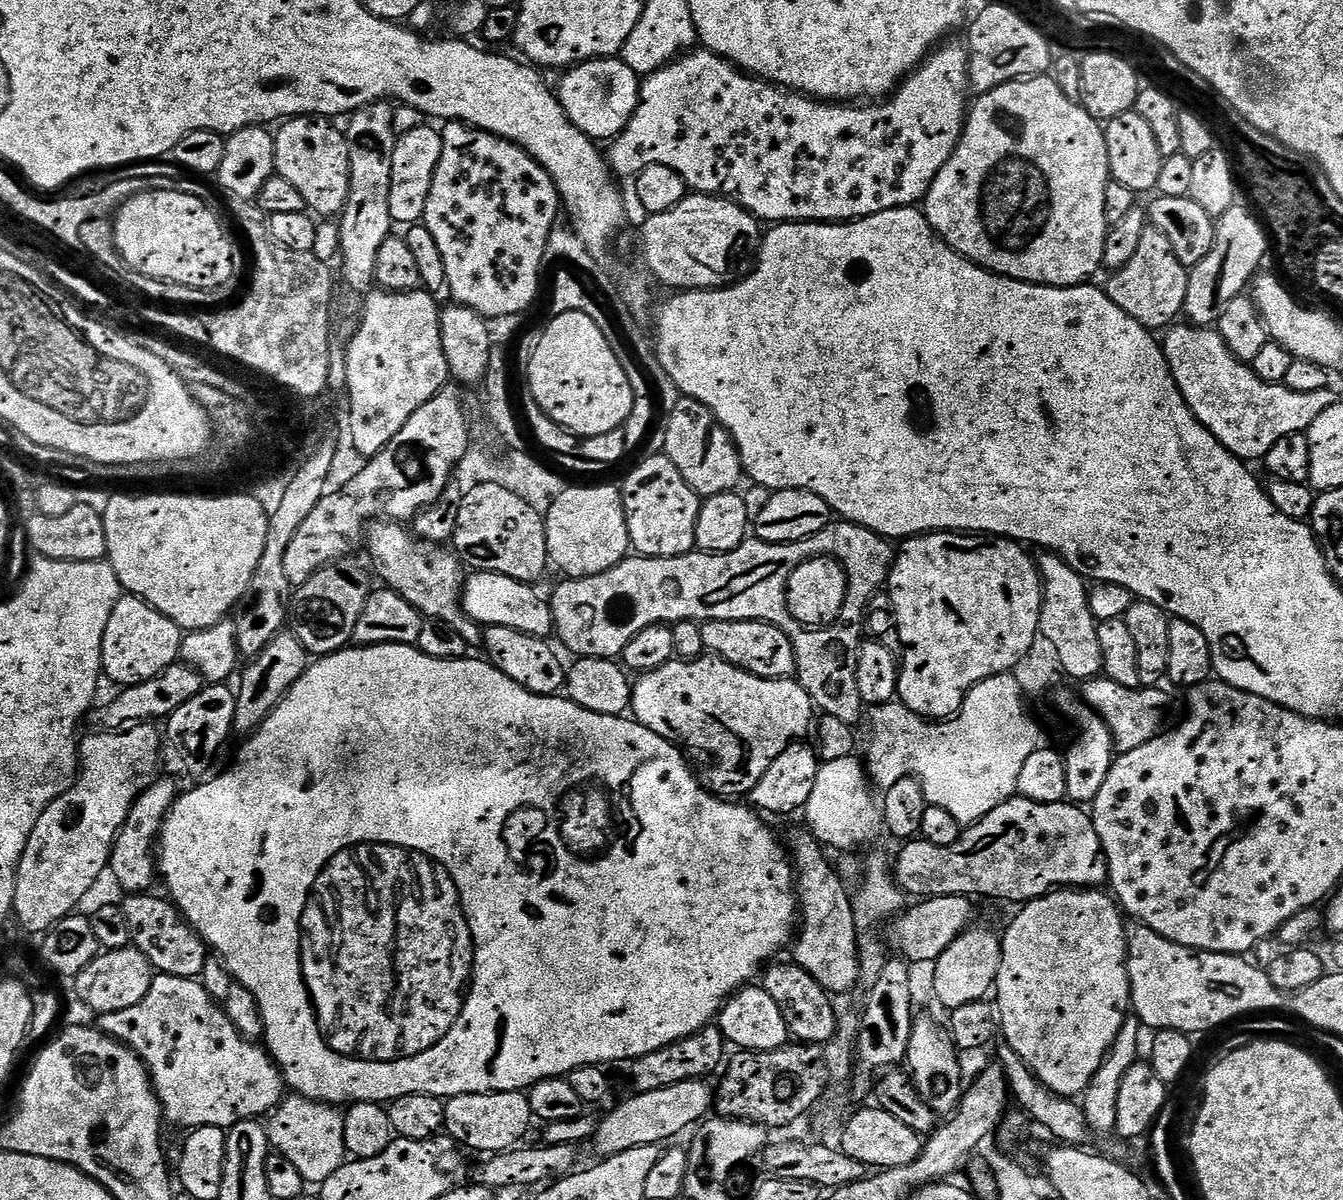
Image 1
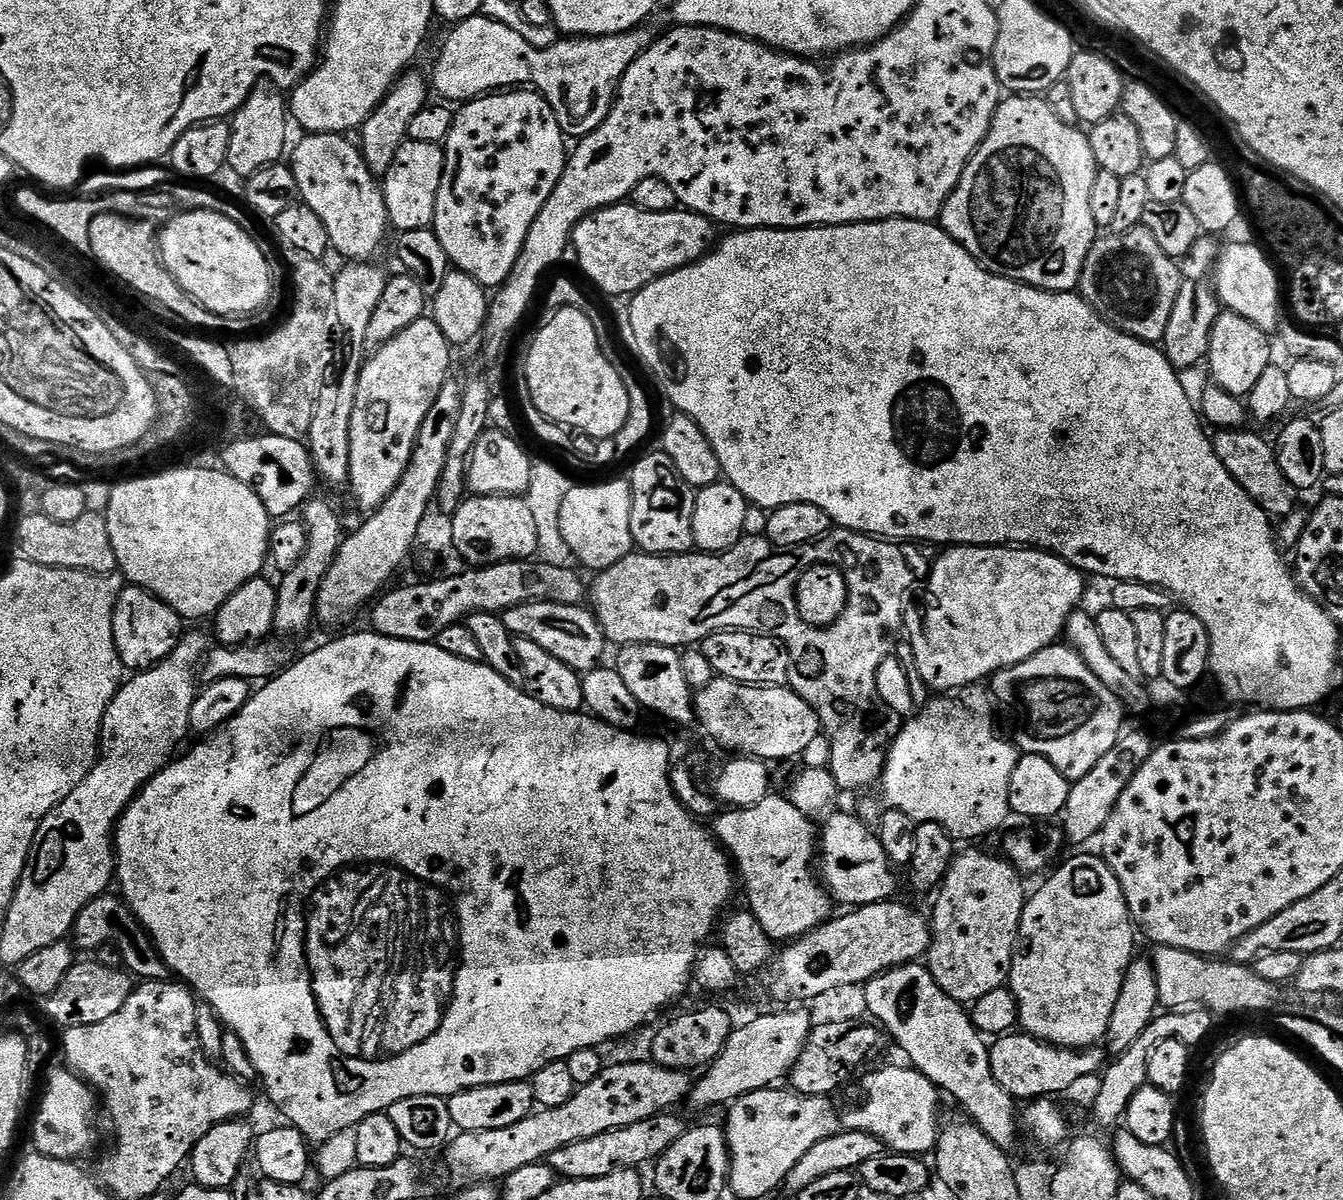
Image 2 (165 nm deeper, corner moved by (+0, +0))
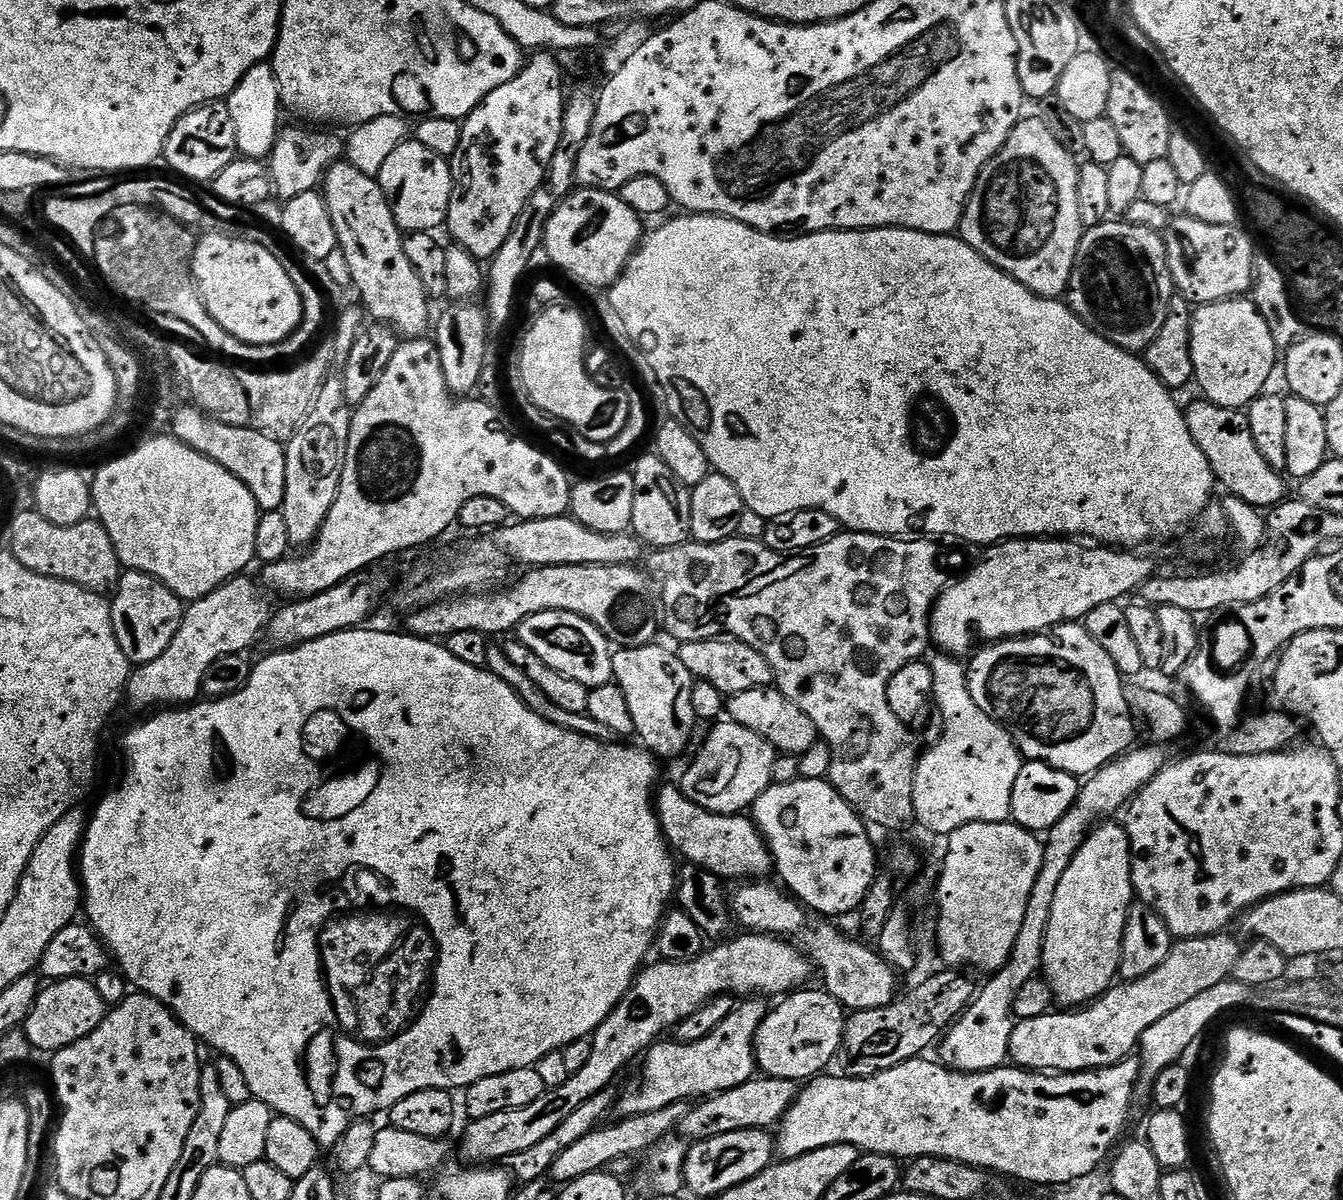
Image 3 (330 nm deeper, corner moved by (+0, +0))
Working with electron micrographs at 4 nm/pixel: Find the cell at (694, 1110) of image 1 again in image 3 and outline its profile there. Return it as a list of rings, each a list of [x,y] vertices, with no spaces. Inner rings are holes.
[[[797,990],[781,999],[777,1008],[769,1011],[768,1017],[756,1035],[756,1067],[765,1076],[773,1076],[782,1080],[807,1082],[823,1073],[828,1063],[837,1059],[840,1043],[844,1040],[846,1010],[827,990],[808,992]]]

